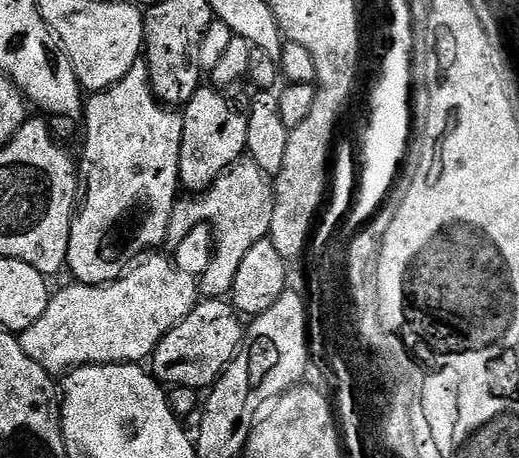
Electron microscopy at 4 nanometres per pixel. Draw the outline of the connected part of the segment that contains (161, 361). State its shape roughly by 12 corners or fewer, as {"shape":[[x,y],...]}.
{"shape":[[227,301],[196,307],[156,345],[168,388],[211,388],[240,353],[245,323]]}

